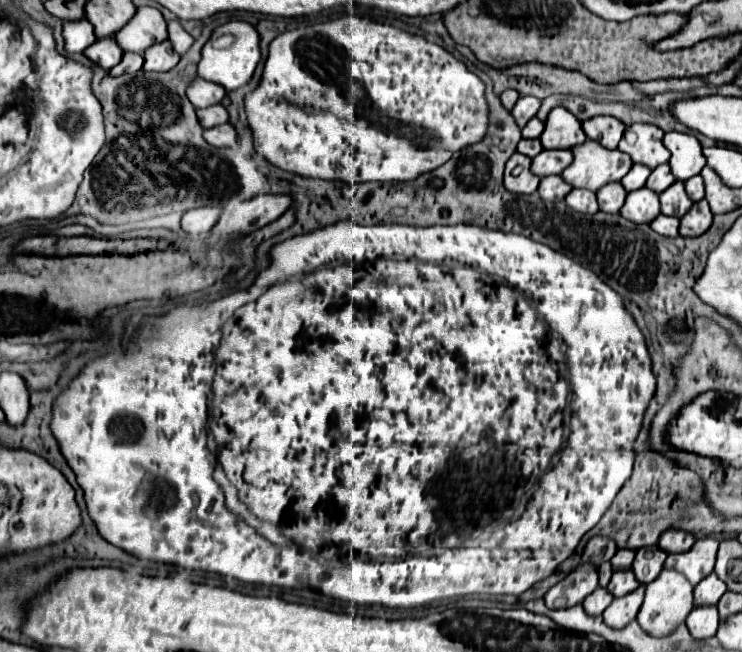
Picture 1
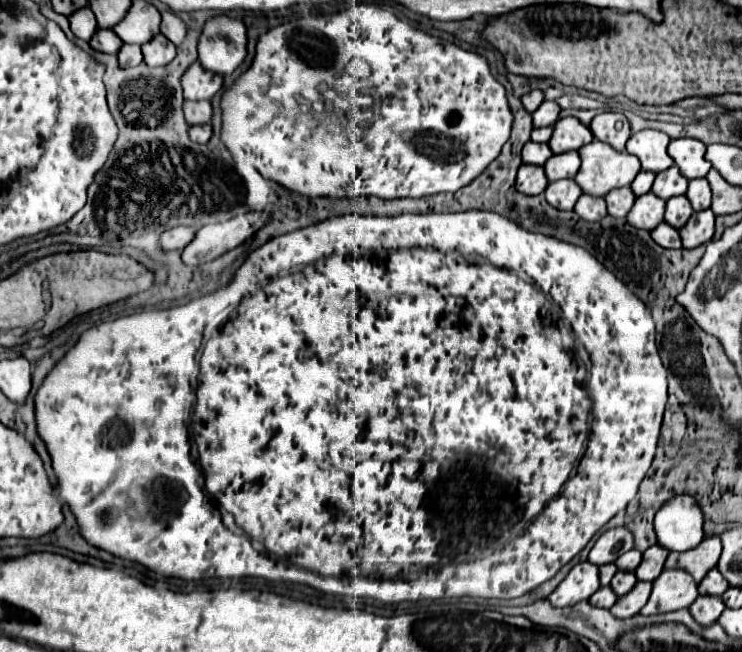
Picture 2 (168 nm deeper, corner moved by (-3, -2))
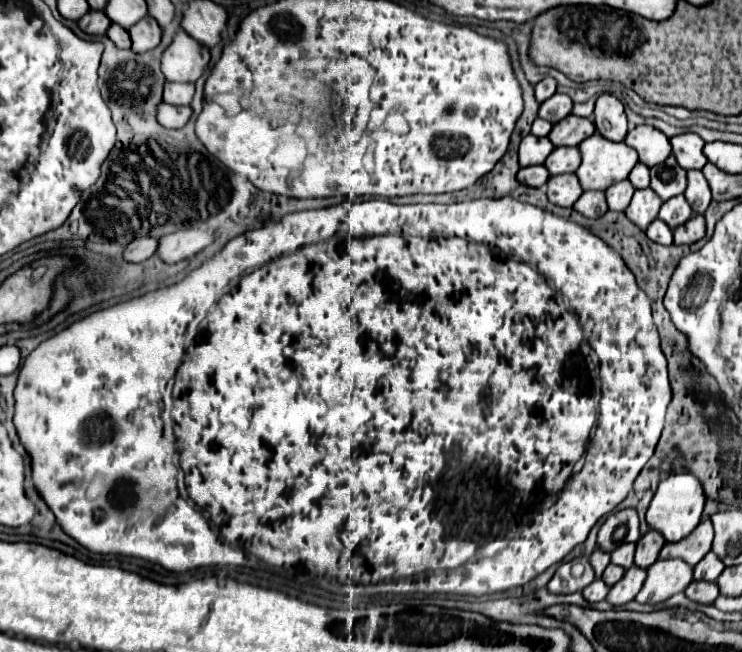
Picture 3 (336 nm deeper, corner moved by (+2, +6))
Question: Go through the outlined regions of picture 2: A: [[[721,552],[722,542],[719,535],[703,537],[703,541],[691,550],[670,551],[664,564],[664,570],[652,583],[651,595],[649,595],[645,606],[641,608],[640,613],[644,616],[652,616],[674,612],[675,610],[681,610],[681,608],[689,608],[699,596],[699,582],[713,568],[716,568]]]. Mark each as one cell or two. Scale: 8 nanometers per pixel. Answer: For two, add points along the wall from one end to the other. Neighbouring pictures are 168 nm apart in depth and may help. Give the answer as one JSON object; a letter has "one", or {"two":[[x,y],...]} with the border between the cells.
{"A":{"two":[[664,569],[684,569],[697,585]]}}

